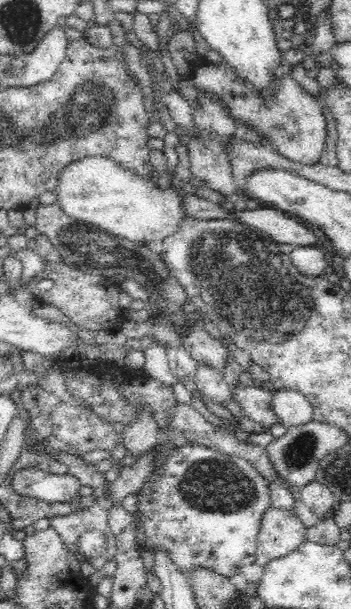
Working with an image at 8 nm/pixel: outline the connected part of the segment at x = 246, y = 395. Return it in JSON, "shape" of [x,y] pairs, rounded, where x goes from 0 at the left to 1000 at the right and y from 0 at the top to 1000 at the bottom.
{"shape":[[[678,627],[658,642],[661,654],[681,660],[698,683],[718,686],[724,693],[741,693],[749,700],[772,701],[795,695],[795,686],[775,672],[778,640],[724,632],[695,635]]]}

